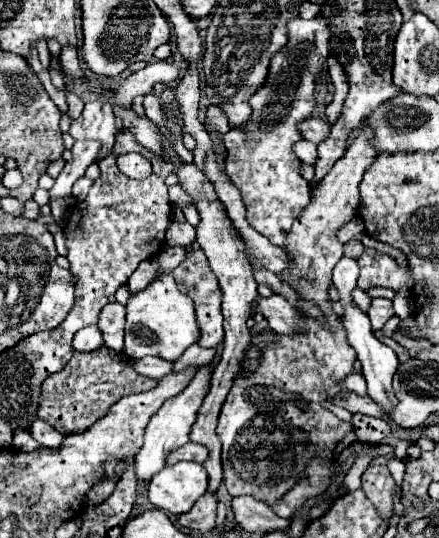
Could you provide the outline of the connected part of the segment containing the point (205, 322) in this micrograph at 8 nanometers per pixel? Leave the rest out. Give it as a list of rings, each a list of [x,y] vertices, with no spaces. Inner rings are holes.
[[[190,250],[186,260],[174,270],[176,282],[180,282],[186,288],[186,294],[192,298],[194,306],[196,306],[196,322],[200,328],[200,338],[198,344],[202,348],[216,348],[222,338],[224,338],[224,330],[222,330],[222,312],[220,312],[220,304],[222,304],[222,290],[218,286],[218,280],[214,276],[214,272],[208,266],[208,260],[204,256],[202,250]]]

